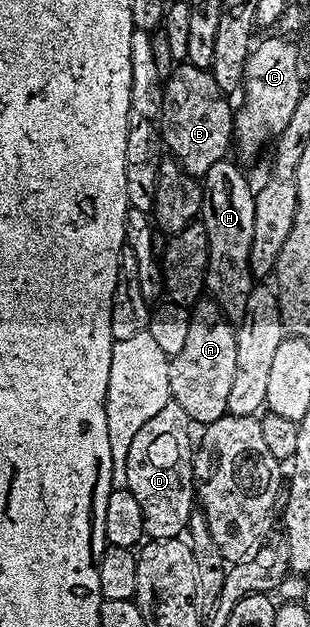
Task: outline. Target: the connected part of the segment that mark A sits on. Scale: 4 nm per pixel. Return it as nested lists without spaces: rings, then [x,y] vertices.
[[[201,297],[191,308],[190,333],[182,353],[171,356],[170,369],[171,402],[182,405],[192,418],[193,424],[207,425],[229,414],[227,401],[230,385],[234,382],[236,364],[236,333],[216,300]]]

